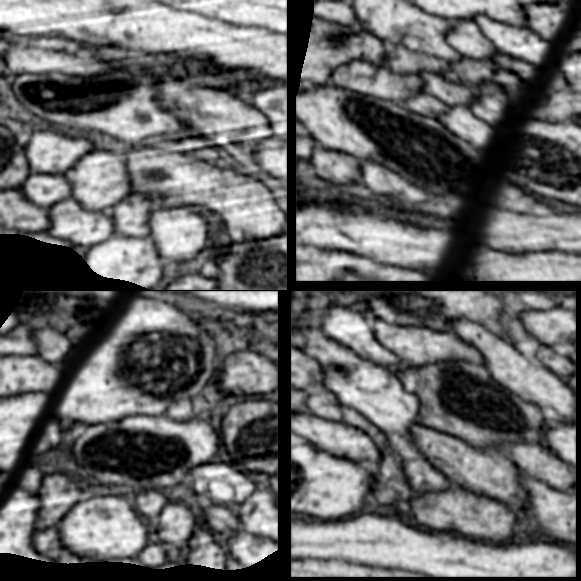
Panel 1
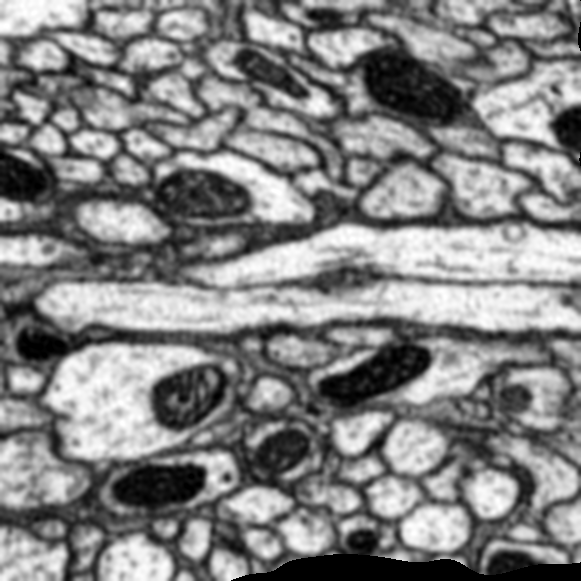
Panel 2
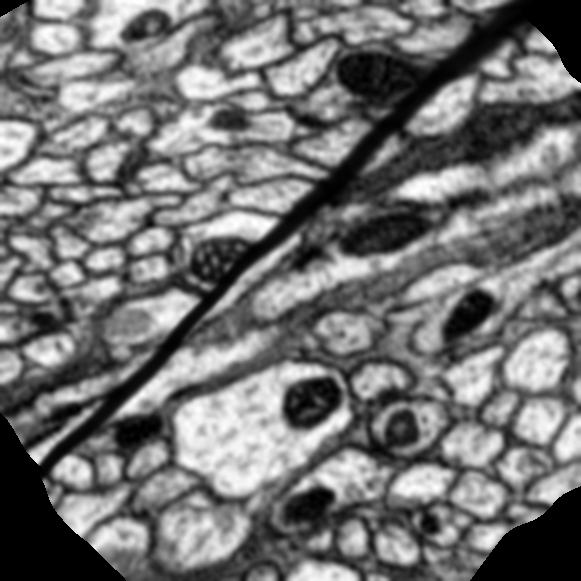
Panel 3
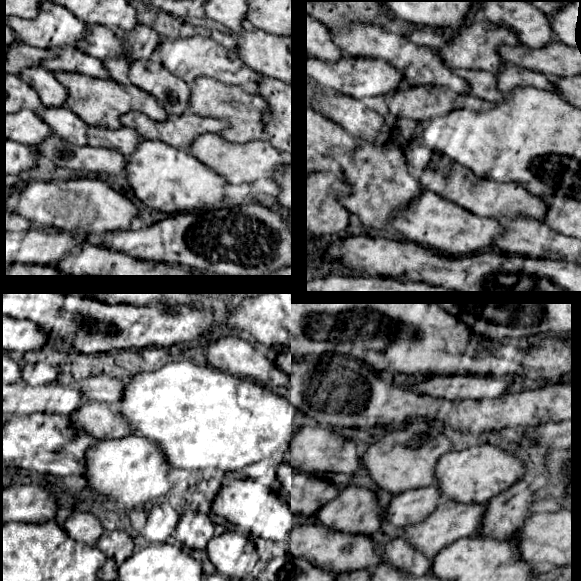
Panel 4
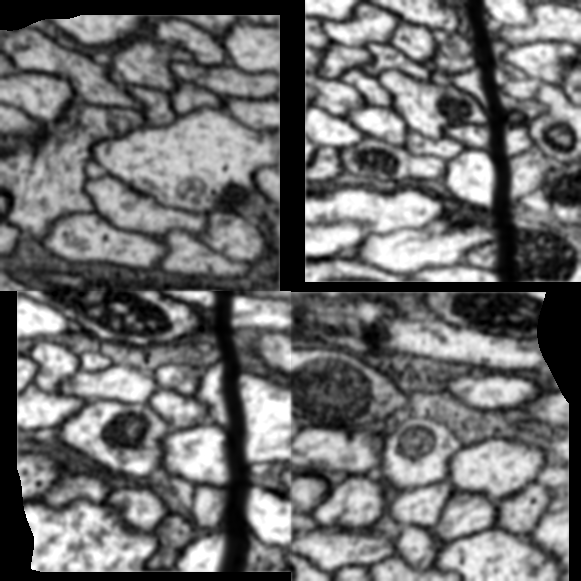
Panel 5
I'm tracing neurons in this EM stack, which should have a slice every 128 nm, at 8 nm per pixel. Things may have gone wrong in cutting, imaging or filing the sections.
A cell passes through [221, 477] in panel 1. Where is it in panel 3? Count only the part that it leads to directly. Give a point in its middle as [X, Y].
[424, 482]

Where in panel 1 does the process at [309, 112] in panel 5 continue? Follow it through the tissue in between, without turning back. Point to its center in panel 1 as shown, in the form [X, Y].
[462, 123]

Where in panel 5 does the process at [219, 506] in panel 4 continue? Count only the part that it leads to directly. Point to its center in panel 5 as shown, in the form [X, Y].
[281, 523]

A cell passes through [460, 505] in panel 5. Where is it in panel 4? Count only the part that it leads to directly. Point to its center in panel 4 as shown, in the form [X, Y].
[453, 521]

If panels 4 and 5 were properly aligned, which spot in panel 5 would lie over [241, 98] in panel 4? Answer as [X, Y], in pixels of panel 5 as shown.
[537, 115]

